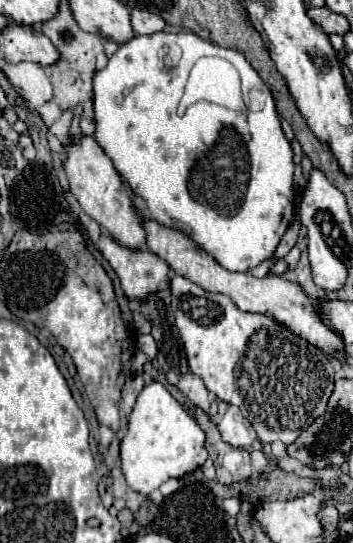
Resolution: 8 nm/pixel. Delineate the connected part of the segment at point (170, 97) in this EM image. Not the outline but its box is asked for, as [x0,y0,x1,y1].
[94,31,294,271]

